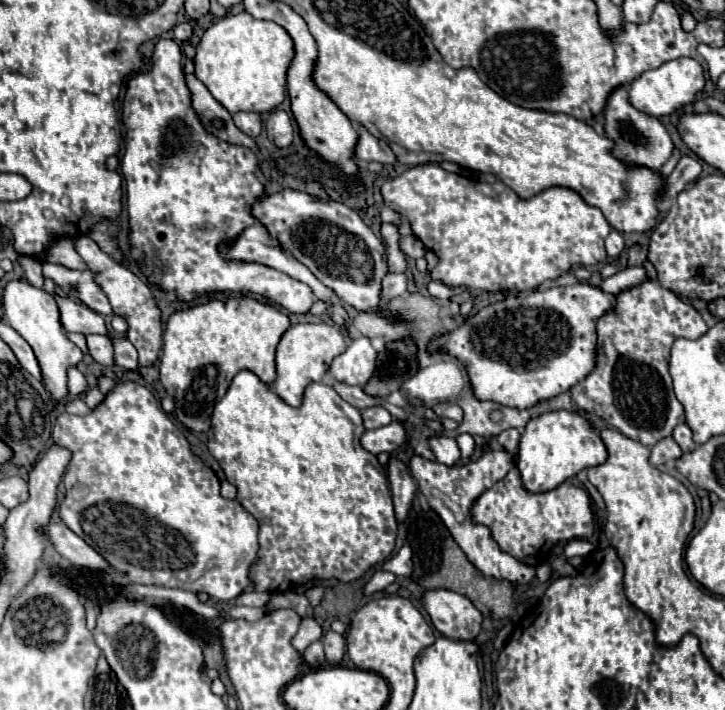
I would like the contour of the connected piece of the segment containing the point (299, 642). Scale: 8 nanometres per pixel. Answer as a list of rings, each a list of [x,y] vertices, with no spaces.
[[[303,618],[301,620],[301,626],[299,626],[299,632],[295,634],[293,638],[293,646],[299,650],[299,652],[305,652],[305,648],[315,642],[315,640],[321,640],[323,632],[321,632],[321,626],[313,620],[313,618]]]

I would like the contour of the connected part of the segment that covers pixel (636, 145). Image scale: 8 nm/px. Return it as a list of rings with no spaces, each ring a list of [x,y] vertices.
[[[625,86],[617,88],[607,102],[605,134],[607,134],[607,138],[611,138],[617,144],[615,156],[619,156],[629,166],[647,166],[651,170],[659,170],[671,158],[673,142],[671,142],[665,126],[657,118],[635,110],[627,100],[627,88]]]

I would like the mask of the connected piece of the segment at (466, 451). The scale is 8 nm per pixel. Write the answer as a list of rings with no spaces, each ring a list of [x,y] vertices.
[[[459,434],[457,436],[457,444],[461,450],[461,464],[467,464],[475,452],[475,440],[471,434]]]

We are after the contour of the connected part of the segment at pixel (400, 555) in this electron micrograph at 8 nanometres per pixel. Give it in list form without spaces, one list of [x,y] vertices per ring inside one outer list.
[[[405,544],[393,558],[389,558],[385,564],[383,564],[383,570],[389,570],[393,572],[395,576],[409,576],[413,572],[413,550]]]

